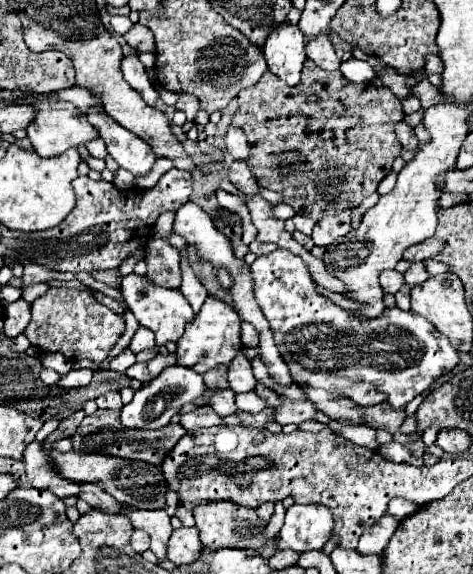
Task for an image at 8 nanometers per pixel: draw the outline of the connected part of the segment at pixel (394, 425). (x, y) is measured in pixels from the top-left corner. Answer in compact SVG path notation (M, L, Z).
M380 402L376 406L370 406L364 412L364 424L366 426L370 426L374 430L376 428L384 428L390 434L394 434L400 428L400 424L404 422L404 418L406 418L404 416L404 408L402 410L394 410L386 402Z

